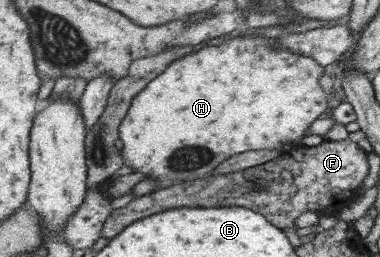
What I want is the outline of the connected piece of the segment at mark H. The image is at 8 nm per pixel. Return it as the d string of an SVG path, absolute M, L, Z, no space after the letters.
M258 36L234 38L172 61L158 78L132 99L119 126L124 162L135 172L149 174L147 178L168 186L166 182L200 178L234 154L246 150L280 151L286 142L302 140L312 122L330 111L327 94L319 82L325 73L324 66L309 56L285 48L272 48L274 40Z

